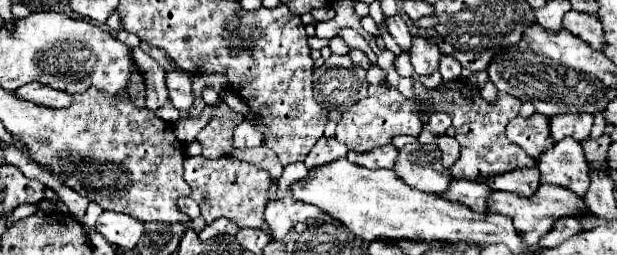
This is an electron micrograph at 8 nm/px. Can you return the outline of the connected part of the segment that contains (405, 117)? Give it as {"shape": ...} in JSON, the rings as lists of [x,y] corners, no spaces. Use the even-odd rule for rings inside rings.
{"shape":[[[388,82],[371,84],[368,90],[369,95],[365,100],[355,103],[343,112],[341,120],[337,122],[337,140],[345,142],[349,148],[363,152],[369,148],[387,146],[395,136],[401,134],[409,134],[409,136],[421,134],[421,118],[417,114],[417,104],[407,102]]]}

